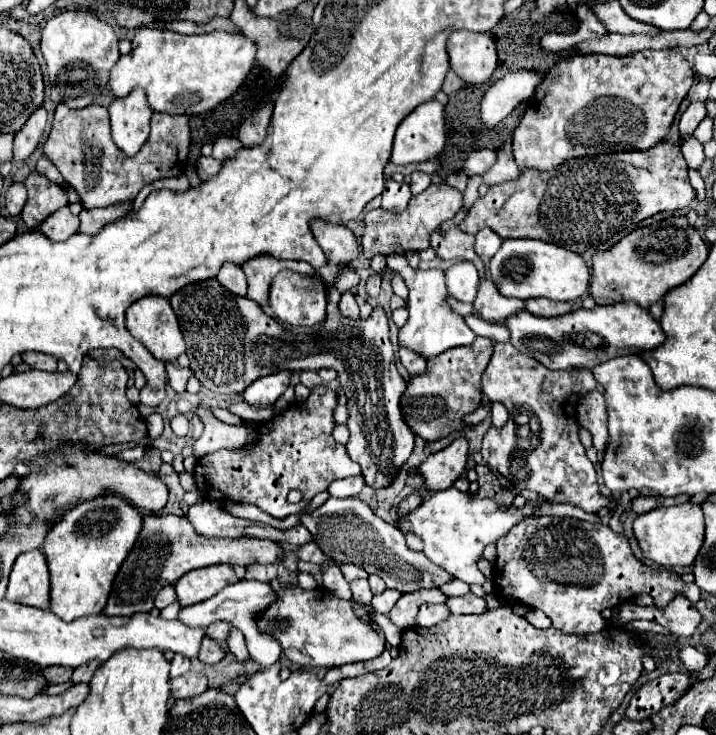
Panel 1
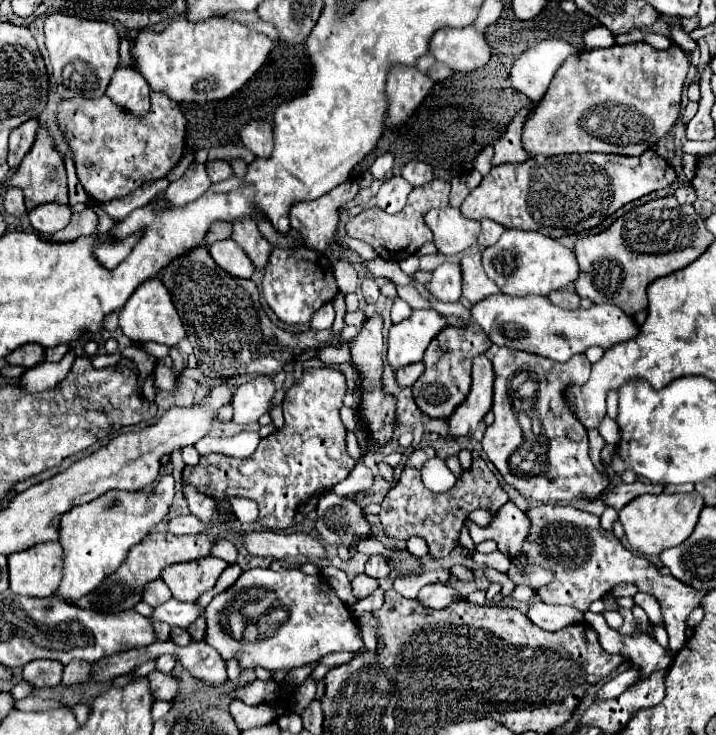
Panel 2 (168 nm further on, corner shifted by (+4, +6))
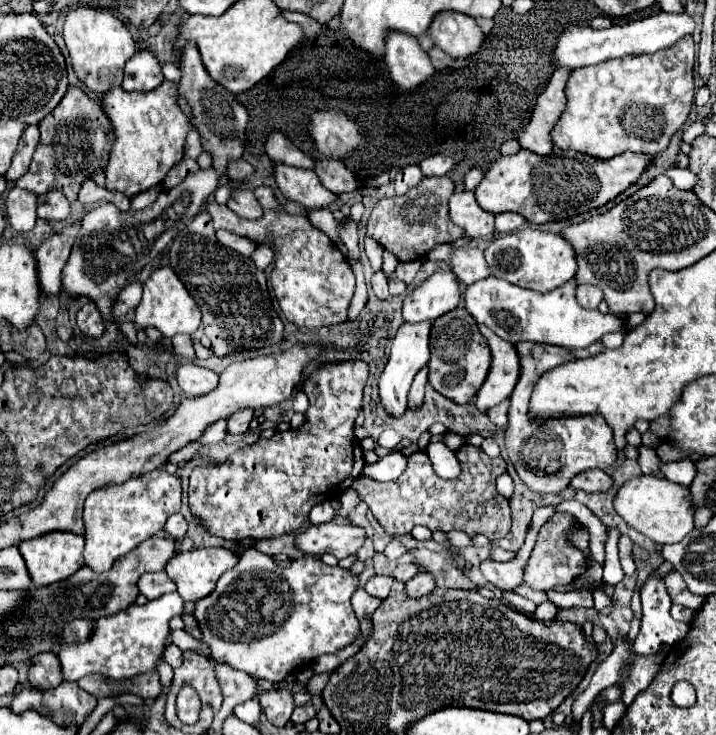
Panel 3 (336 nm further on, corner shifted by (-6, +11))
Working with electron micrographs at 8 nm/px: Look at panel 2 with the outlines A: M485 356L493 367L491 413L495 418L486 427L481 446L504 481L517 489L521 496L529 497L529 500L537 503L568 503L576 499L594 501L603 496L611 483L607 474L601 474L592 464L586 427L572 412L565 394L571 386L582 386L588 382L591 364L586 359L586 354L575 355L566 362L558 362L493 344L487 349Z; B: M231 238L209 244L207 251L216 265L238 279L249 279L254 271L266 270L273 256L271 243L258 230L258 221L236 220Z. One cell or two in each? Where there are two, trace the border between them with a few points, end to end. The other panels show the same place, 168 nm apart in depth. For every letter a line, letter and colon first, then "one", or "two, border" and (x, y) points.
A: one
B: two, border (232, 238), (249, 259), (254, 270)

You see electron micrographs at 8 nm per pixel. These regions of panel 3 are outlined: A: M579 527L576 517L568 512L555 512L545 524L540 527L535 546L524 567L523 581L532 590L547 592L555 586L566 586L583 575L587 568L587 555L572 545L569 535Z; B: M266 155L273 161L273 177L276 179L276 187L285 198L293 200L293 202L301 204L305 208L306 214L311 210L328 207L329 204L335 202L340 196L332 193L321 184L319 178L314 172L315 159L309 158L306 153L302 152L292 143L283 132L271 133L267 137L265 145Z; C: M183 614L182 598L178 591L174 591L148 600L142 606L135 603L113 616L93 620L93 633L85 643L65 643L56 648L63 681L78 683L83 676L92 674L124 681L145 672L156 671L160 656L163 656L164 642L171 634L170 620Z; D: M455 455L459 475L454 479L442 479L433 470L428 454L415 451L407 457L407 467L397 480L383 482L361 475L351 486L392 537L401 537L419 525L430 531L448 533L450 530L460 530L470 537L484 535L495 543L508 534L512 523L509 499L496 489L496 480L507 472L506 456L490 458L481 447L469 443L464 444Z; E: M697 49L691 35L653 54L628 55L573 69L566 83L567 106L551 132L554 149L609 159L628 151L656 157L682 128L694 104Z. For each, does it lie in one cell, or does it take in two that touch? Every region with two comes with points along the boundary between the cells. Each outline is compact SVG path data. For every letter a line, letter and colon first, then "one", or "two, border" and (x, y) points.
A: one
B: two, border (273, 161), (293, 166), (313, 169)
C: one
D: one
E: one

